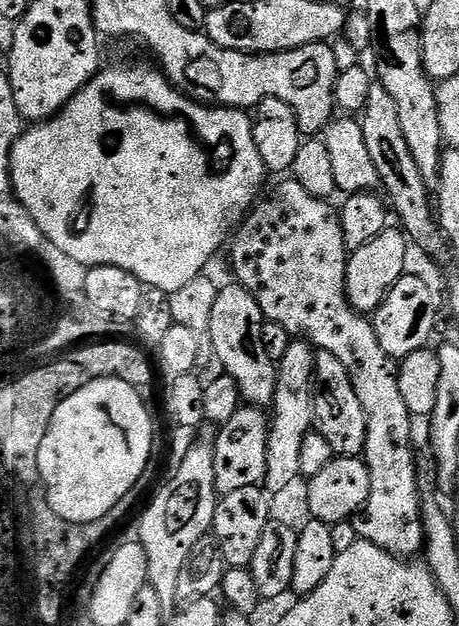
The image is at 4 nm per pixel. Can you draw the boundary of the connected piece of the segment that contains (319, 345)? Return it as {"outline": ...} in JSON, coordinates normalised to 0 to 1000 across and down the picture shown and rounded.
{"outline":[[[641,288],[625,289],[606,292],[601,305],[586,316],[569,315],[542,334],[536,347],[503,375],[501,395],[505,393],[505,431],[514,436],[512,449],[521,455],[534,457],[545,466],[545,473],[553,473],[553,479],[562,479],[562,492],[571,492],[582,513],[614,518],[614,524],[623,524],[627,534],[678,550],[688,559],[719,562],[719,569],[732,570],[745,580],[745,588],[754,588],[754,594],[763,601],[763,613],[771,613],[771,628],[778,629],[780,641],[789,644],[789,652],[797,658],[797,709],[793,711],[789,730],[806,754],[806,792],[797,799],[793,813],[765,829],[767,842],[773,843],[782,864],[804,866],[841,882],[850,882],[863,891],[889,895],[913,887],[924,877],[924,826],[915,821],[915,781],[906,765],[911,725],[908,720],[898,720],[898,674],[902,676],[902,665],[885,652],[885,645],[876,641],[876,625],[867,620],[867,578],[865,573],[850,570],[832,558],[832,550],[824,550],[824,537],[819,535],[819,526],[810,521],[810,508],[778,497],[756,476],[754,441],[763,401],[749,382],[749,366],[741,356],[739,334],[730,327],[723,331],[725,324],[717,318],[680,313],[675,307],[667,307],[667,300],[658,300],[658,294],[649,294]]]}

